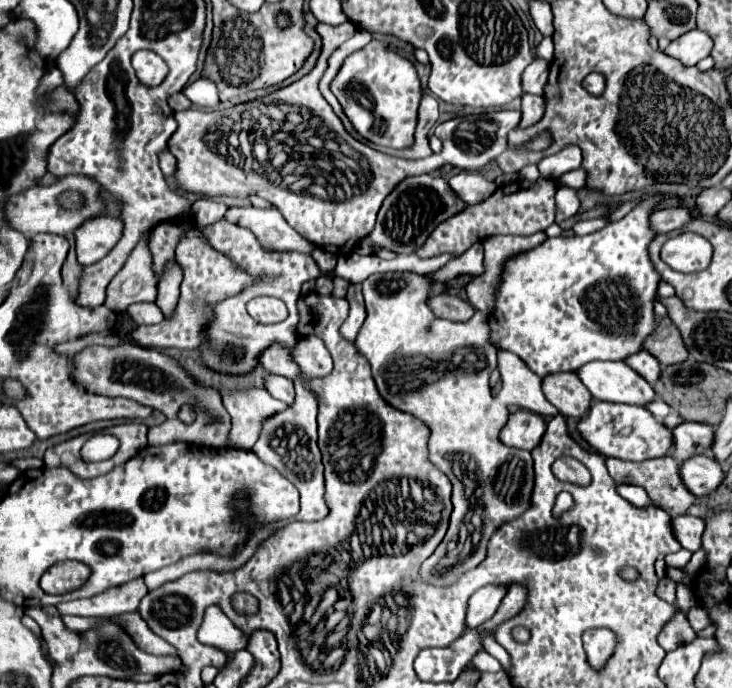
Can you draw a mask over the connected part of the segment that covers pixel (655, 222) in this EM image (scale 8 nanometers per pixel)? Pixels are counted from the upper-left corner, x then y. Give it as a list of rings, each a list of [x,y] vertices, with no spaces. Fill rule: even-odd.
[[[666,208],[666,210],[656,210],[650,214],[650,226],[652,226],[652,232],[666,234],[676,228],[682,228],[690,218],[692,214],[686,208]]]

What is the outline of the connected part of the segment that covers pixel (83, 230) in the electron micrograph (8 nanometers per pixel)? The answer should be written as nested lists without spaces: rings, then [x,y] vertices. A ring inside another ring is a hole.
[[[100,216],[88,220],[76,230],[76,256],[80,264],[94,264],[102,260],[120,240],[124,222],[120,218]]]

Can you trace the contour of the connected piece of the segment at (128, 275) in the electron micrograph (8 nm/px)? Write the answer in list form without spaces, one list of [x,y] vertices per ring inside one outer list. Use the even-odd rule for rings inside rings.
[[[150,230],[144,232],[136,248],[130,252],[124,268],[108,284],[106,306],[114,312],[126,312],[134,302],[156,302],[156,272],[152,270],[152,256],[148,248]]]

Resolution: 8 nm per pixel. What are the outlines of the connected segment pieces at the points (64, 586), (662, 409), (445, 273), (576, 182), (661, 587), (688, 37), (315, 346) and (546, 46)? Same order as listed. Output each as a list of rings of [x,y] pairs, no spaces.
[[[66,560],[48,568],[48,572],[44,572],[40,580],[40,586],[48,594],[66,594],[80,588],[82,582],[88,580],[88,576],[90,568],[86,564],[80,564],[76,560]]]
[[[654,400],[652,404],[648,404],[648,408],[646,408],[648,412],[652,412],[652,416],[656,416],[656,418],[660,418],[660,422],[664,420],[664,416],[670,412],[670,406],[664,402],[664,400]]]
[[[480,242],[472,245],[464,254],[452,259],[446,266],[425,274],[438,283],[445,283],[458,275],[480,275],[484,271],[483,246]]]
[[[582,168],[574,170],[574,172],[566,172],[558,178],[560,186],[568,186],[568,188],[582,188],[586,184],[586,172]]]
[[[662,578],[656,590],[656,596],[660,596],[668,604],[674,604],[676,602],[676,582],[672,582],[670,578]]]
[[[696,30],[686,32],[684,36],[672,40],[664,50],[668,56],[680,60],[684,66],[696,66],[702,58],[706,58],[712,50],[712,38],[708,34]]]
[[[317,336],[302,338],[296,344],[296,362],[302,366],[304,376],[323,377],[333,369],[333,360],[324,343]]]
[[[546,36],[536,48],[534,48],[534,56],[536,58],[544,58],[544,60],[552,60],[552,54],[554,54],[554,42],[550,36]]]

